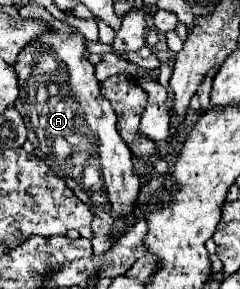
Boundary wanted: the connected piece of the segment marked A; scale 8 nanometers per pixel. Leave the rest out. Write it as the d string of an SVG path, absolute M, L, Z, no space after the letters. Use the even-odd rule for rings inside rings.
M54 21L42 35L30 41L16 59L16 73L20 83L20 97L16 101L18 113L22 113L28 129L28 141L34 145L34 153L50 165L54 175L66 181L66 185L74 191L74 195L84 201L94 213L94 257L104 255L110 249L110 225L114 217L128 217L140 189L140 177L134 173L132 151L122 141L116 129L116 113L110 101L100 91L100 81L94 77L94 65L84 57L86 55L86 39L84 35L70 27L64 21Z

